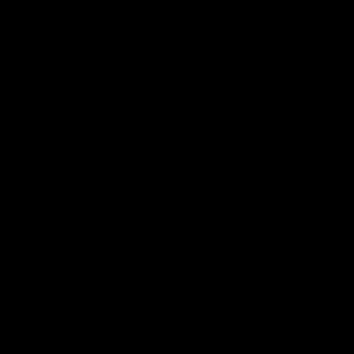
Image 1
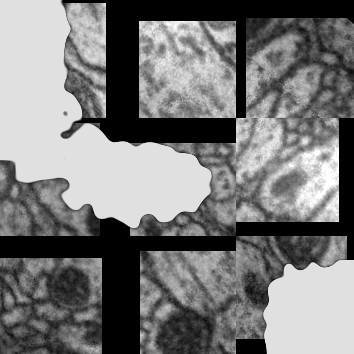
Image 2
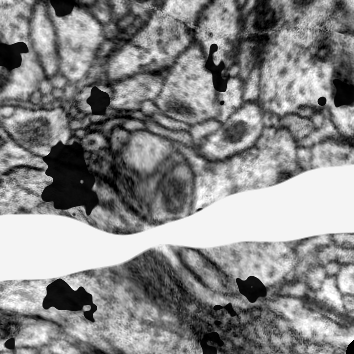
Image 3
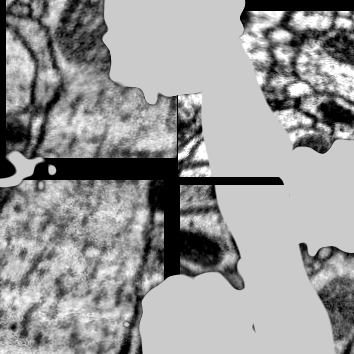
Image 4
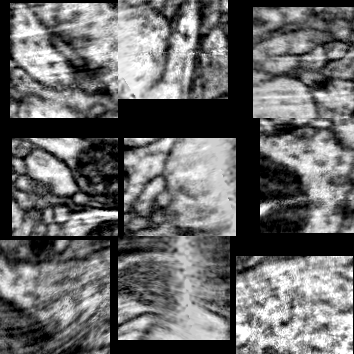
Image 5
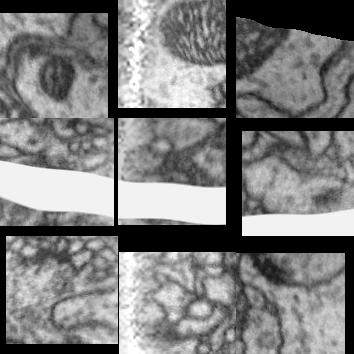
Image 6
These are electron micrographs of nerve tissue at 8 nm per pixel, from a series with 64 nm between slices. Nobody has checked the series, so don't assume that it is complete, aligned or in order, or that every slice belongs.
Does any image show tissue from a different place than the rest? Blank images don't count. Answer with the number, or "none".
6

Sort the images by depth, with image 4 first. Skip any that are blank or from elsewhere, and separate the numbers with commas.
4, 2, 3, 5

